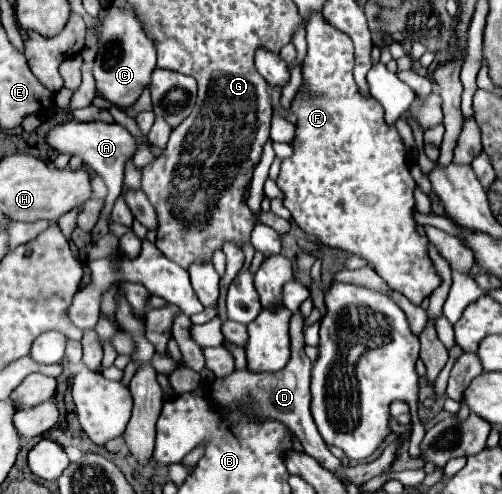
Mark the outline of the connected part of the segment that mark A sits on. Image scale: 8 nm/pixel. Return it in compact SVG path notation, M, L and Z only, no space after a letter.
M69 120L65 124L55 126L45 136L45 142L47 142L47 146L51 150L55 150L59 154L81 156L83 164L105 180L105 184L109 188L109 194L105 198L105 205L100 212L99 220L91 232L92 239L96 242L109 232L108 218L111 215L115 198L121 194L121 188L123 188L123 168L125 168L125 162L135 152L135 138L117 122L107 124L107 122L77 122L77 120Z

